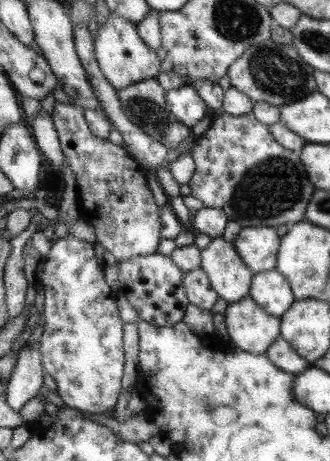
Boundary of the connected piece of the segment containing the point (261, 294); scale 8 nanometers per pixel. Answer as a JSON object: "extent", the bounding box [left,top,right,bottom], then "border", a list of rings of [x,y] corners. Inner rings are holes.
{"extent":[249,270,293,318],"border":[[[276,270],[254,273],[249,296],[267,311],[267,314],[280,318],[293,304],[290,283]]]}

